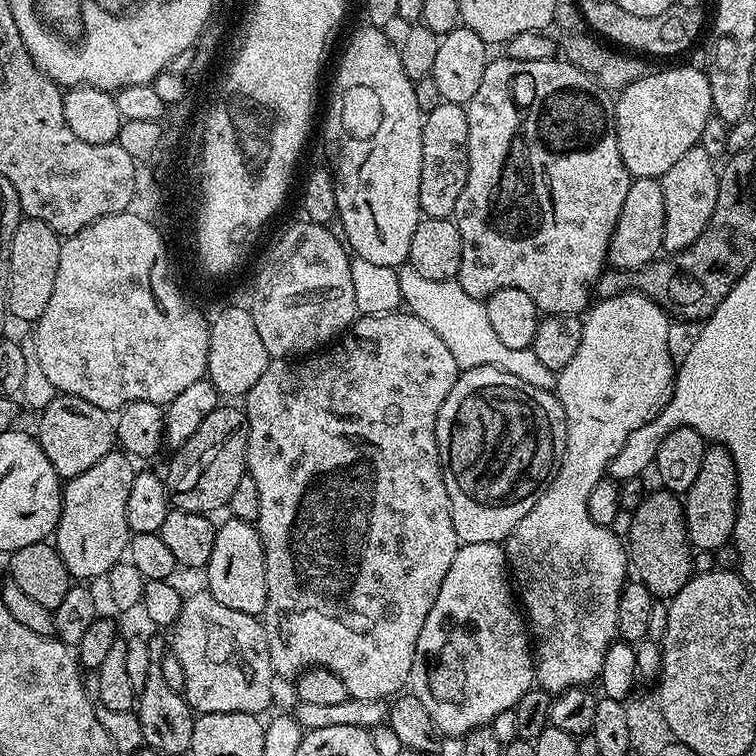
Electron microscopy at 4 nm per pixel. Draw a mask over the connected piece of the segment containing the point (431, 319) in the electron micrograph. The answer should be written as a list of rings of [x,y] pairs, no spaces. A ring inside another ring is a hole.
[[[407,263],[398,271],[398,286],[402,286],[403,307],[422,318],[422,322],[426,322],[426,326],[446,342],[450,354],[454,354],[457,369],[494,366],[498,370],[506,370],[506,374],[514,374],[514,378],[522,378],[522,382],[530,382],[530,386],[538,386],[547,392],[555,389],[557,373],[540,362],[531,348],[510,350],[510,346],[505,346],[491,326],[484,300],[470,298],[456,280],[422,278],[422,274]]]

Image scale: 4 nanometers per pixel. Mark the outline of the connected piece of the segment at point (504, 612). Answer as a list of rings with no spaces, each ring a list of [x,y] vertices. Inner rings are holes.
[[[490,542],[461,544],[454,554],[454,562],[450,562],[450,570],[446,570],[442,590],[438,590],[438,598],[434,598],[430,614],[426,614],[422,634],[418,634],[410,677],[411,695],[416,696],[422,706],[426,706],[430,722],[434,722],[441,737],[462,738],[475,728],[491,725],[496,714],[515,709],[518,698],[534,687],[535,680],[534,648],[510,583],[505,549],[500,544]]]

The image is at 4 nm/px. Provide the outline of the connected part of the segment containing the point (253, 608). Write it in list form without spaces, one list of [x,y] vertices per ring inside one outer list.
[[[229,517],[228,521],[217,527],[214,540],[214,548],[208,559],[204,570],[206,574],[207,591],[221,602],[224,606],[229,606],[232,610],[239,610],[257,617],[264,611],[266,604],[266,570],[265,570],[265,554],[264,547],[261,544],[260,533],[256,531],[256,527],[249,521],[240,520],[236,517]]]

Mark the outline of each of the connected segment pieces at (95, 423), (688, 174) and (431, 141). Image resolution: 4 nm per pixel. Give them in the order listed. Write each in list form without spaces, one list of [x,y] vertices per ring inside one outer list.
[[[58,394],[50,406],[39,413],[40,425],[34,428],[34,435],[40,441],[50,466],[65,481],[73,480],[78,474],[86,474],[94,462],[102,462],[116,444],[116,425],[106,410],[86,402],[86,398]]]
[[[699,146],[686,150],[666,174],[659,177],[662,200],[666,202],[666,226],[662,230],[663,251],[675,254],[686,250],[706,230],[710,214],[714,214],[714,202],[718,202],[720,174],[717,161]]]
[[[440,103],[424,118],[420,210],[427,218],[449,219],[468,177],[468,110],[463,104]]]

